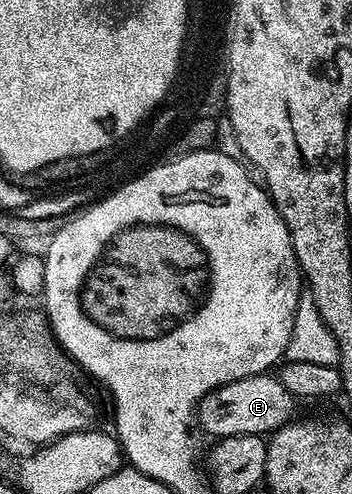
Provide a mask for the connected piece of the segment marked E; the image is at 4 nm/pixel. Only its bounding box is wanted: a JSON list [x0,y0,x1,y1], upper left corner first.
[197,372,295,439]

